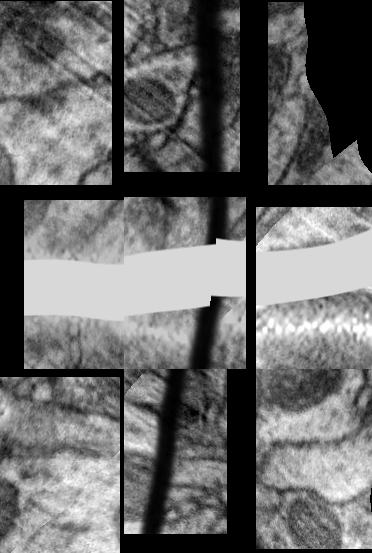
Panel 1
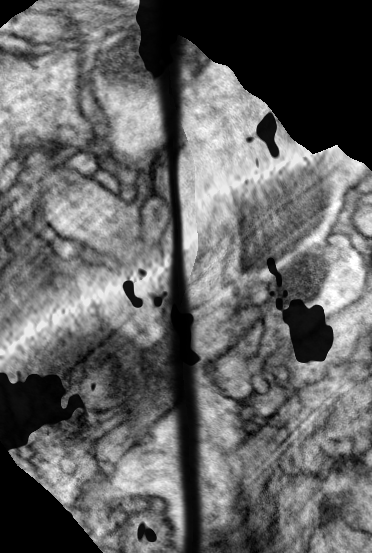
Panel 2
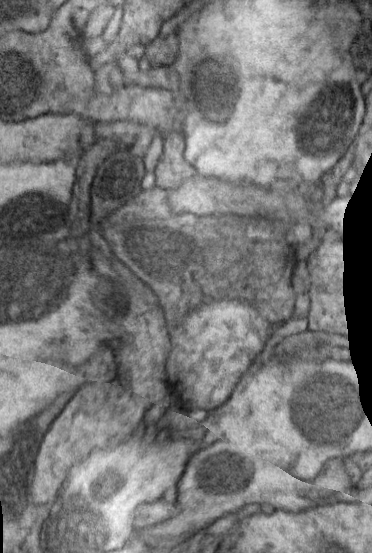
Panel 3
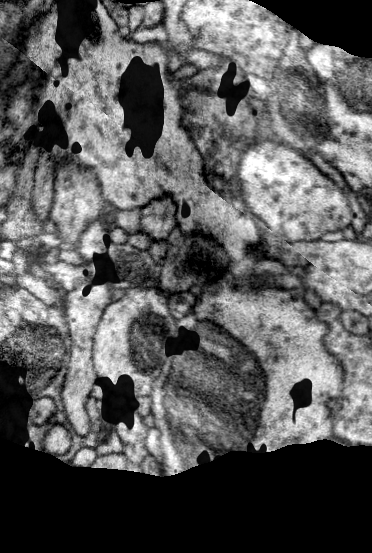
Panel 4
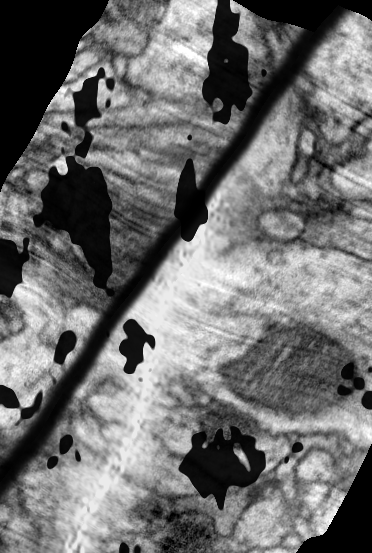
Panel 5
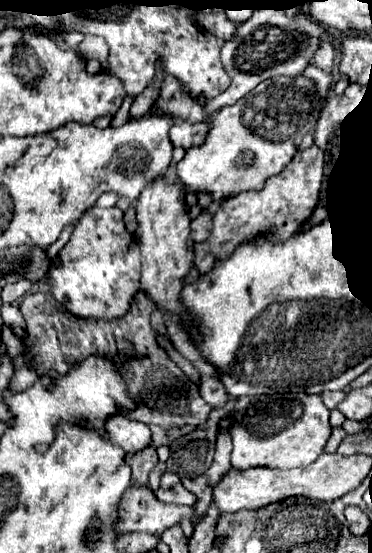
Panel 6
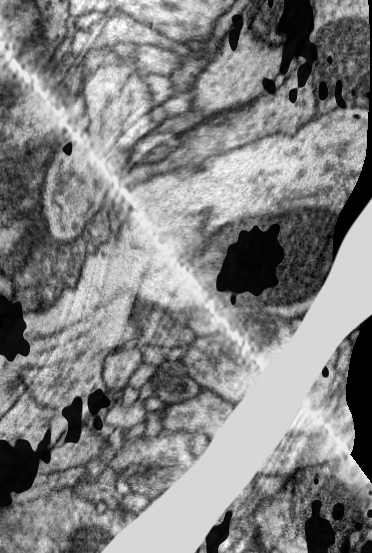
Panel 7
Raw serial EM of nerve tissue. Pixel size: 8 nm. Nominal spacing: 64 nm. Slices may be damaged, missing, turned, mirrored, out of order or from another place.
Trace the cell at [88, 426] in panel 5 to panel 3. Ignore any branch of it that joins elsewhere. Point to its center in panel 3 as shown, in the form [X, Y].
[123, 133]

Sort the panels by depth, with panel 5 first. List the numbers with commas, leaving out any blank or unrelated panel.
5, 2, 7, 4, 6, 3, 1

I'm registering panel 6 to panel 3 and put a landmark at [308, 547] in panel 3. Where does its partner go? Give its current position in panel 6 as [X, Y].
[62, 86]

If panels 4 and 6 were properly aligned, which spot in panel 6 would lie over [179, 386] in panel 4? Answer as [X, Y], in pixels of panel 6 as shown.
[302, 375]

